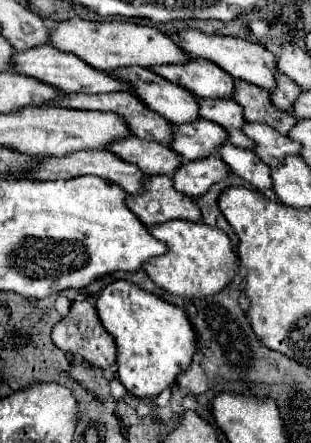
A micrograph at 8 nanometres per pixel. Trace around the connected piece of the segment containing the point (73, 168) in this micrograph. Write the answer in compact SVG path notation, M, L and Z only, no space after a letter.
M98 150L98 152L74 152L70 156L62 156L62 158L42 158L40 166L32 170L32 176L30 178L36 178L36 180L56 180L56 178L78 178L78 176L84 176L84 174L92 174L92 176L100 176L108 182L114 182L118 186L122 186L128 194L140 194L144 192L144 186L146 186L146 174L140 172L138 166L132 166L130 162L124 162L122 158L118 158L116 154L108 152L108 150Z

